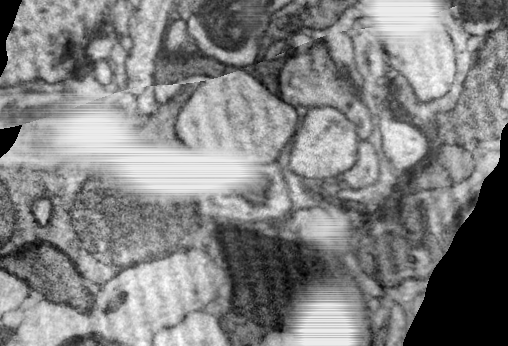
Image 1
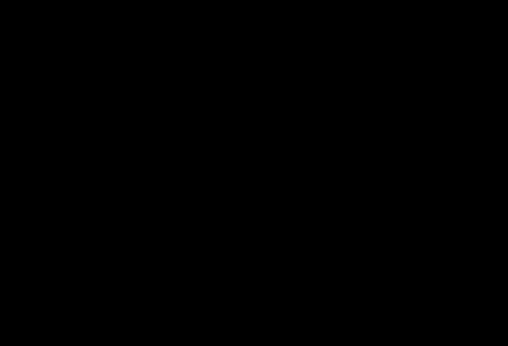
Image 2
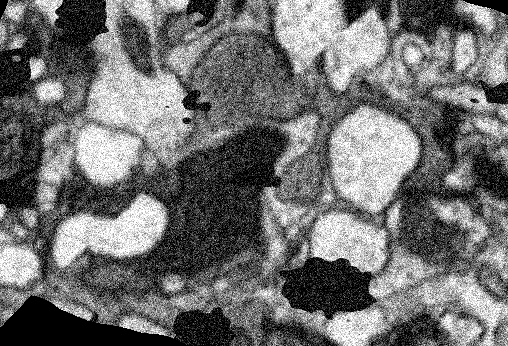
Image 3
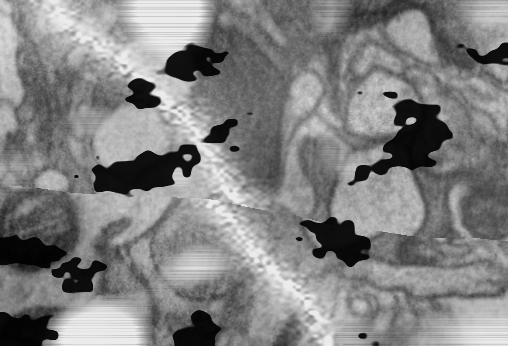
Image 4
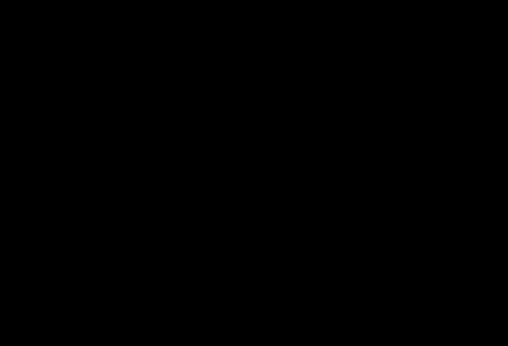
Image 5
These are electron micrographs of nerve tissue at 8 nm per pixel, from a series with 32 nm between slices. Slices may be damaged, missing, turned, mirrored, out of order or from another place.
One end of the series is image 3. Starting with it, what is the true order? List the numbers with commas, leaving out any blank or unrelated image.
3, 4, 1

